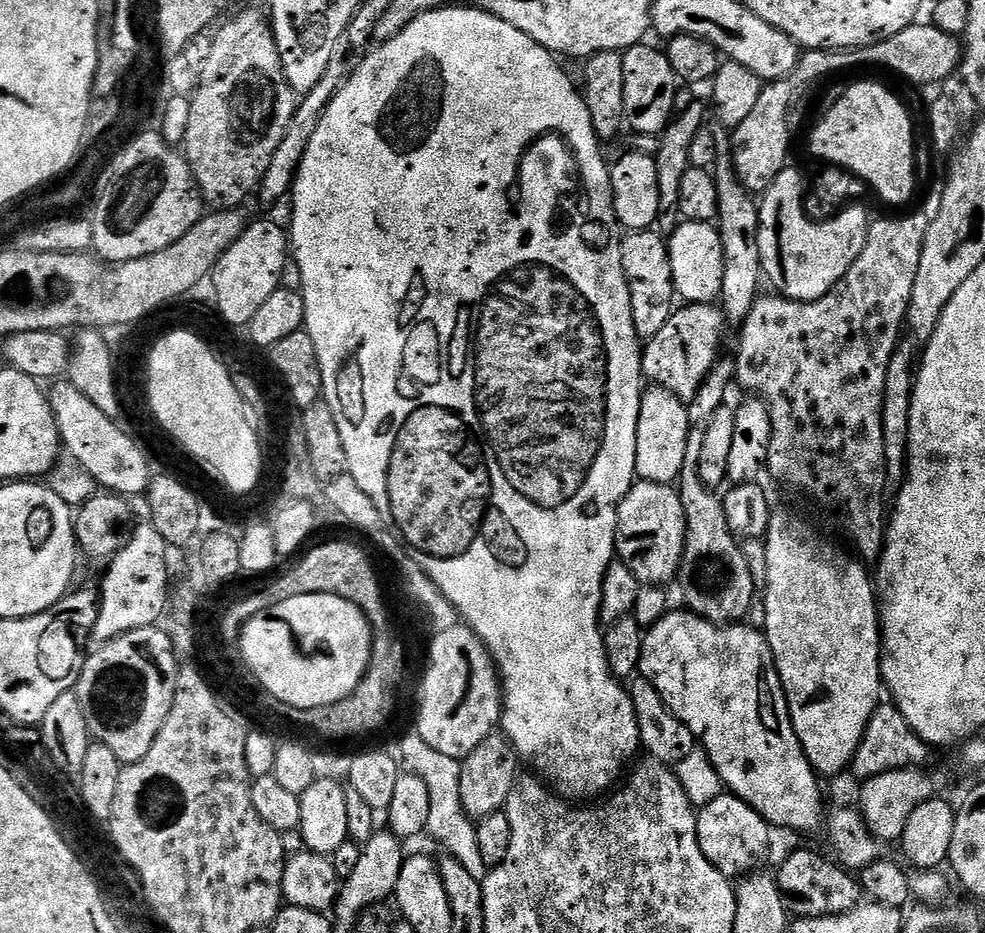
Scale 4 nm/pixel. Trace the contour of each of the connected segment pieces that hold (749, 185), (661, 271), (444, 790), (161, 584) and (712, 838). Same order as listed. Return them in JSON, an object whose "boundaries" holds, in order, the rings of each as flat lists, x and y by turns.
{"boundaries":[[[928,22,911,24,906,30,898,30,890,38,869,44,866,48,810,48,801,51,800,61,786,78,765,83,758,94,754,111,731,133,732,163,739,183,753,194,763,194,778,178,778,174,789,163,788,160,788,112,797,103,803,88,840,72,843,68,856,68,859,64,881,64,897,72,912,84,939,86,954,74,960,65,962,44,959,39]],[[656,230,629,231,621,239,620,249,622,250,622,270,626,274,626,282,630,290,630,310,634,318,634,330,636,337,641,342,646,342,654,338,654,334,658,334,662,326,666,326,678,300,670,270,668,242]],[[411,734,400,744,399,759,405,773,416,775,426,782,427,793,430,794,430,816,427,835,432,835,444,847,443,851,452,856,466,868,470,878,483,881,490,869,482,862,482,854,478,851,478,834,476,824,469,818,462,806,459,793,459,772,461,761,450,758,446,754,438,754,434,746,426,746,419,734]],[[144,522,136,529,131,529,130,535,121,543,120,551,107,561,104,572,104,581,98,587,98,611,96,613,96,625,92,631,93,637,97,641,103,642,112,640,116,636,126,634,130,630,139,628,150,628,157,623,160,615,165,615,164,603,170,600,170,581,168,582,168,560,164,557,166,543,161,534,151,522]],[[731,794,714,798,706,807,696,813,696,829,698,830,698,846,702,846,702,854,723,876,743,878,751,876,768,860,772,852,772,835,774,829,755,812,745,800]]]}

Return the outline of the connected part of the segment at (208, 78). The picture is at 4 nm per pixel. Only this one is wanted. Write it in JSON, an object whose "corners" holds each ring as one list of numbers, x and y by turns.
{"corners":[[248,8,233,20,226,20,215,29,216,37,208,48,208,57,202,60,201,82,190,97,190,122,186,122,182,145,182,155,196,182,196,191,212,210,241,207,244,199,259,189,266,166,270,166,270,158,274,158,274,150,278,150,298,103,298,93,286,82,286,74,282,74,269,17,256,8]]}

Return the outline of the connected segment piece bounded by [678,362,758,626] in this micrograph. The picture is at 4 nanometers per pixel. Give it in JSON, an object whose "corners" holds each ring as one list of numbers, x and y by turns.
{"corners":[[724,362,717,363,704,379,704,384,698,390,696,397,687,401,686,462,682,466,678,481,678,491,686,522,684,553,678,573,680,592,688,603,685,604,687,611,721,626,743,621,749,615,758,596,754,579,751,578,745,549,730,530,730,522,726,522,724,501,713,489,705,486,698,474,698,458,702,455,702,442,706,439,706,429,710,426,710,418,714,418,718,409,725,407,727,400,724,399,728,396,728,387,733,387,733,384,734,376,729,365,727,368]]}

